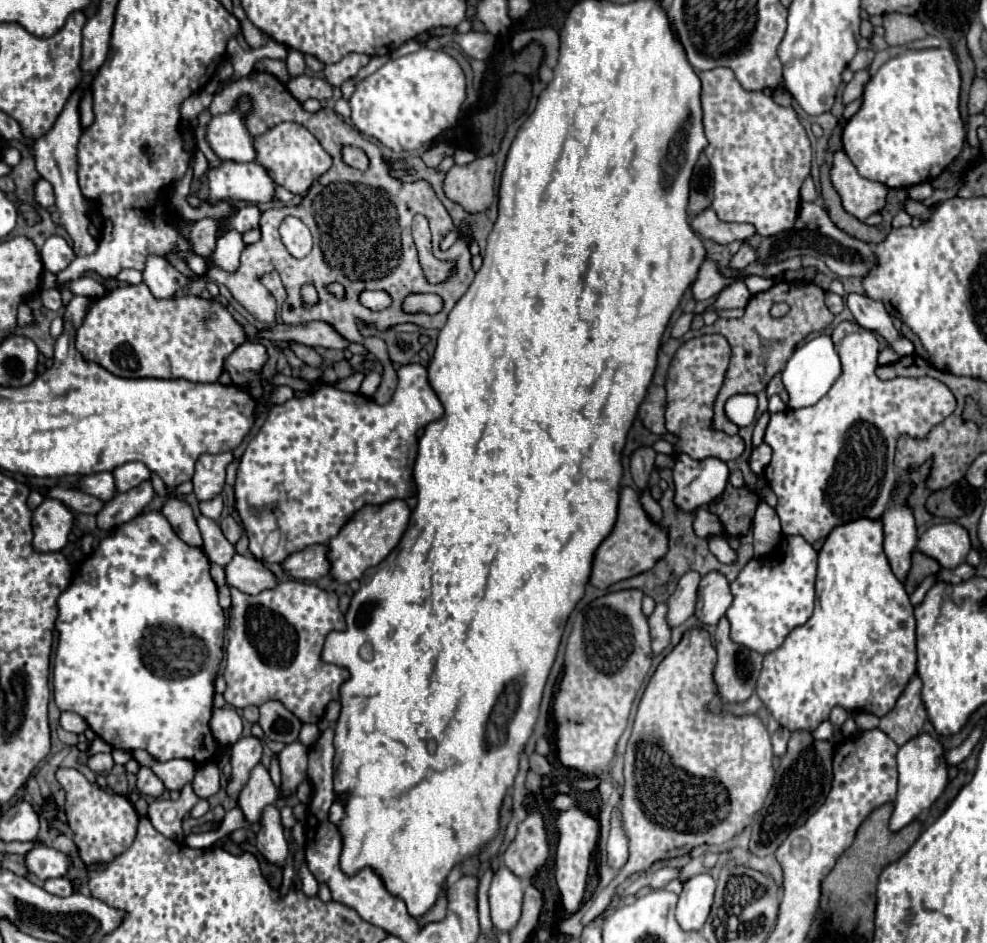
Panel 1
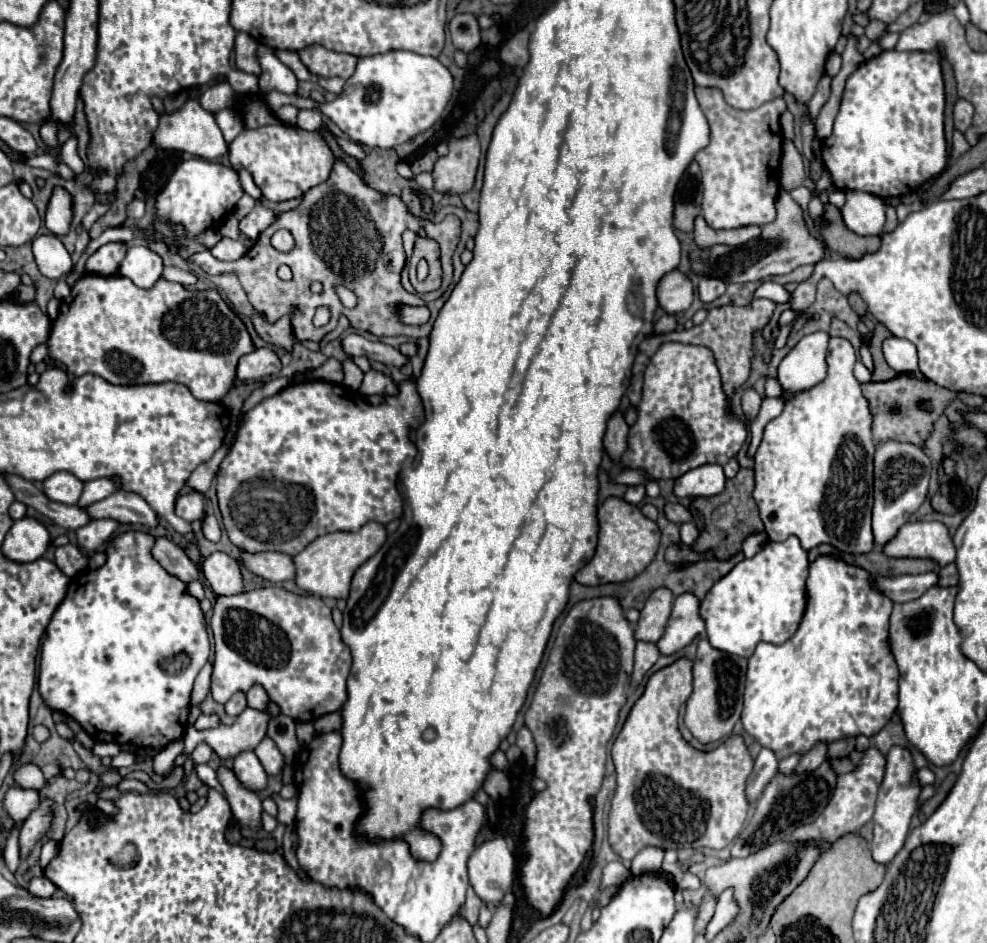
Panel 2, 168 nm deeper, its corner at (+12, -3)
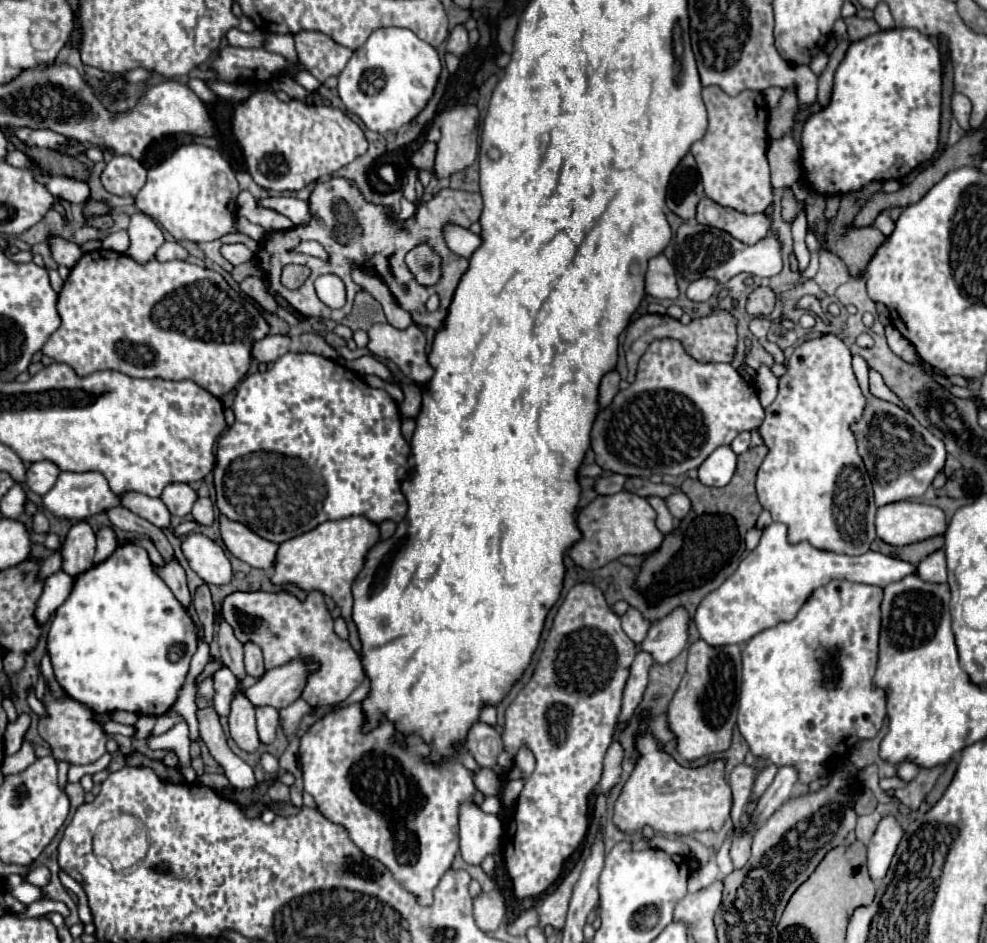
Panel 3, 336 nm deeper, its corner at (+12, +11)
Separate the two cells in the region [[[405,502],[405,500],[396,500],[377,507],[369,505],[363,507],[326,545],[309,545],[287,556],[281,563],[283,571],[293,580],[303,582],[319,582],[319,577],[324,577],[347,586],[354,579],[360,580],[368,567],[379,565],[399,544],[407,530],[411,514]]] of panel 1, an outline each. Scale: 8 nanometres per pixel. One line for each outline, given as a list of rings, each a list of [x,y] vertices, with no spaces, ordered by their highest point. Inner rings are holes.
[[[405,500],[388,501],[377,507],[365,506],[355,514],[336,537],[327,542],[329,574],[327,579],[347,586],[351,581],[360,580],[368,567],[379,565],[392,549],[399,544],[407,530],[410,509]]]
[[[321,544],[303,547],[287,556],[281,567],[293,580],[319,582],[319,577],[325,579],[329,574],[327,551],[327,546]]]

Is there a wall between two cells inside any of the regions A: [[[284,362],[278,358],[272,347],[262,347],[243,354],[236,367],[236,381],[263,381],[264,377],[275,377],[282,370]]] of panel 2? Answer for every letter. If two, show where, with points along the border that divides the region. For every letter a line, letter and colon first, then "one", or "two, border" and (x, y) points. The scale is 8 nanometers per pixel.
A: one

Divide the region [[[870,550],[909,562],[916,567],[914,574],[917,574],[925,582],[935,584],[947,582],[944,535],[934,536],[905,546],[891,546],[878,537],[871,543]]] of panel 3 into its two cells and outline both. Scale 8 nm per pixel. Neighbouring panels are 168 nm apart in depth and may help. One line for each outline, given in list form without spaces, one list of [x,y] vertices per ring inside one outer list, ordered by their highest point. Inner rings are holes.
[[[938,535],[927,540],[906,544],[905,546],[891,546],[887,542],[879,539],[879,537],[871,543],[870,550],[879,552],[893,558],[899,558],[905,562],[909,562],[912,566],[917,567],[929,554],[935,553],[937,550],[944,549],[944,535]]]
[[[944,549],[937,550],[919,562],[914,574],[925,582],[944,584],[947,582],[947,564]]]

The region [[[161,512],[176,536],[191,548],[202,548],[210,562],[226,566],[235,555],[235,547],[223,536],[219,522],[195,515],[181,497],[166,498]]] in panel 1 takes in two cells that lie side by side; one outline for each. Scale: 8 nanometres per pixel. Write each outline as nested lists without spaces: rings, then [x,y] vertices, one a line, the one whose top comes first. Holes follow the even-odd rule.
[[[181,497],[166,498],[161,512],[184,544],[190,545],[191,548],[202,548],[203,538],[196,522],[197,515],[190,504]]]
[[[197,515],[196,522],[203,538],[202,550],[207,559],[216,565],[226,566],[236,550],[223,536],[219,522],[202,515]]]

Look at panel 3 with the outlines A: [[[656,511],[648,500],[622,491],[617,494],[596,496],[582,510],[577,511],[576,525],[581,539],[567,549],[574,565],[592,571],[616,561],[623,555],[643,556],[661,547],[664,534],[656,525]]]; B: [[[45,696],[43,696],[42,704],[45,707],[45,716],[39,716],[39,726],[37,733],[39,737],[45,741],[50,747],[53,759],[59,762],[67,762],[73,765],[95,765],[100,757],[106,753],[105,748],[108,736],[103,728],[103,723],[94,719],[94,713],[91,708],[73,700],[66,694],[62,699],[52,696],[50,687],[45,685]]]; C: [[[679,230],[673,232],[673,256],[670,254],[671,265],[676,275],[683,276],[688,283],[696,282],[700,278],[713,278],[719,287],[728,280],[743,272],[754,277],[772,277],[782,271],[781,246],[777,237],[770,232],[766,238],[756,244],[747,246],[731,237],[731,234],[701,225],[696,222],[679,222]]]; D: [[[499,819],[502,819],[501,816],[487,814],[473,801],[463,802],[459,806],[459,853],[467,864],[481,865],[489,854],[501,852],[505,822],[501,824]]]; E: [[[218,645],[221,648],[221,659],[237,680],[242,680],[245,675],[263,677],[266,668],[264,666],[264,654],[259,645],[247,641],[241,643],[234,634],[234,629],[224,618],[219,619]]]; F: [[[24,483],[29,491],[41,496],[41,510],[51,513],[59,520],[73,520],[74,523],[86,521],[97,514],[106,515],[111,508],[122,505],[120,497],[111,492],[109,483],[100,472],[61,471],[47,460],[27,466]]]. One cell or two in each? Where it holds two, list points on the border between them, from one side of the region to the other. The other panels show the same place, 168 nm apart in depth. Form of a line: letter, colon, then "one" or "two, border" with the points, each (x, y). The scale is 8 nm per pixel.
A: one
B: one
C: one
D: one
E: two, border (244, 643), (242, 645), (243, 665), (246, 674)
F: two, border (61, 471), (56, 477), (54, 484), (41, 496)

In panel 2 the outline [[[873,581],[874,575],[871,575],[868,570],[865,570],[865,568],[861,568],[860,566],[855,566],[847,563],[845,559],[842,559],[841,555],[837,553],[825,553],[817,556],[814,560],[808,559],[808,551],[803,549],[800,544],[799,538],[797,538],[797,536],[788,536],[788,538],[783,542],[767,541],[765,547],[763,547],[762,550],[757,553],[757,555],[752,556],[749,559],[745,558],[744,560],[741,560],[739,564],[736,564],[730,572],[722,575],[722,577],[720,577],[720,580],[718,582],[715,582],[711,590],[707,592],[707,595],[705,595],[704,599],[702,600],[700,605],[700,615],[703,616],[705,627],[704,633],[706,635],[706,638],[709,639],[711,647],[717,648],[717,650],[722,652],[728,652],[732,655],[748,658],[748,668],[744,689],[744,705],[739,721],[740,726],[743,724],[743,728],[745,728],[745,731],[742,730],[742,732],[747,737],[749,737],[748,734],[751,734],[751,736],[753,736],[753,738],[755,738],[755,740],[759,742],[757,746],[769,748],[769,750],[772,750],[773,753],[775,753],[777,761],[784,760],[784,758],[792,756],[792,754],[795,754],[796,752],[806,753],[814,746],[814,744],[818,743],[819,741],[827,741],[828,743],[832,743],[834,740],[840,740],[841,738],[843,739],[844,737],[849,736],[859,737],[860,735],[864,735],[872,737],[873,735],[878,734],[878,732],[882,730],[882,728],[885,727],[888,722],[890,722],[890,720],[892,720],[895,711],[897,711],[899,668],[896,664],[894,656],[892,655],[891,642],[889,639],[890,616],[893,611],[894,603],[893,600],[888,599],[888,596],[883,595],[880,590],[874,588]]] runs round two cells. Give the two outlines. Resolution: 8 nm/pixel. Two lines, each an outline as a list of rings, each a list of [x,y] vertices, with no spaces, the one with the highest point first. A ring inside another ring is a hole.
[[[788,536],[788,538],[783,542],[767,541],[765,547],[763,547],[762,550],[757,553],[757,555],[752,556],[749,559],[745,558],[744,560],[741,560],[739,564],[736,564],[730,572],[722,575],[722,577],[720,577],[720,580],[718,582],[715,582],[711,590],[707,592],[707,595],[705,595],[700,605],[700,615],[703,616],[704,619],[704,633],[706,635],[706,638],[709,639],[711,647],[739,657],[750,658],[751,655],[753,655],[753,651],[757,645],[761,642],[766,642],[768,645],[782,645],[784,642],[787,642],[787,640],[789,640],[789,638],[795,634],[797,627],[800,627],[800,623],[805,611],[805,583],[808,577],[810,561],[811,560],[808,559],[808,551],[803,549],[799,538],[797,538],[797,536]]]
[[[825,553],[817,556],[816,559],[810,561],[808,570],[805,583],[806,605],[800,627],[797,627],[795,634],[782,645],[768,645],[766,642],[759,643],[753,651],[753,655],[748,658],[744,705],[739,724],[740,726],[743,724],[745,731],[742,730],[742,732],[745,736],[749,737],[748,734],[751,734],[759,742],[757,746],[772,750],[777,761],[784,760],[784,758],[792,756],[796,752],[806,753],[819,741],[832,743],[834,740],[849,736],[859,737],[864,735],[872,737],[878,734],[892,720],[895,711],[898,709],[899,668],[892,655],[889,639],[890,616],[894,607],[893,600],[888,599],[888,596],[883,595],[880,590],[874,588],[874,575],[871,575],[865,568],[847,563],[837,553]]]

